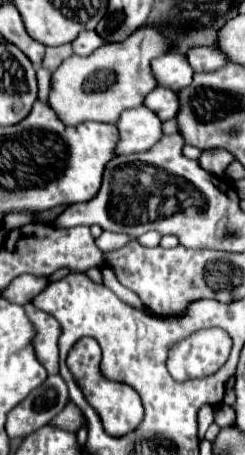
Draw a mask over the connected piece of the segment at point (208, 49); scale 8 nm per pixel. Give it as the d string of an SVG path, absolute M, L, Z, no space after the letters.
M201 46L187 50L187 60L193 72L211 72L227 64L227 56L215 46Z

